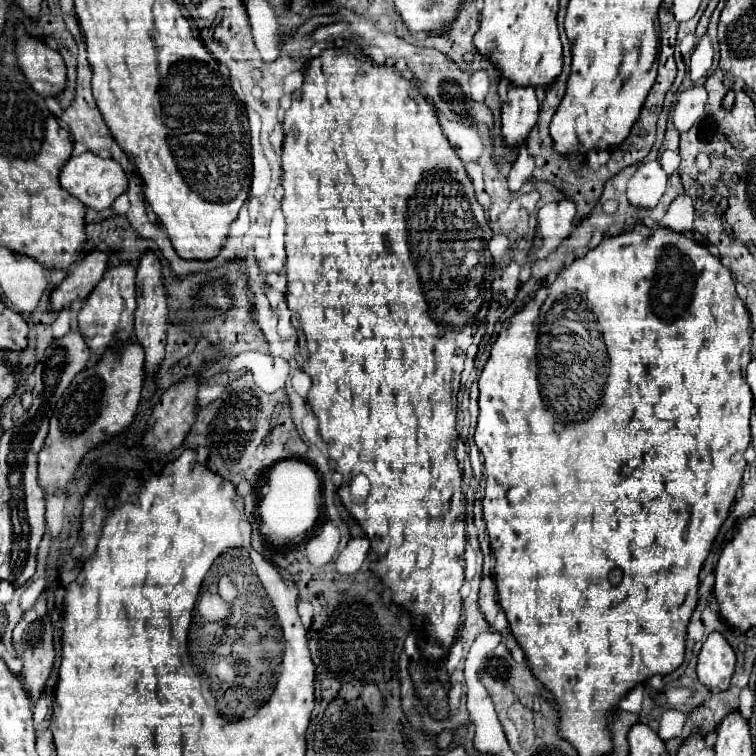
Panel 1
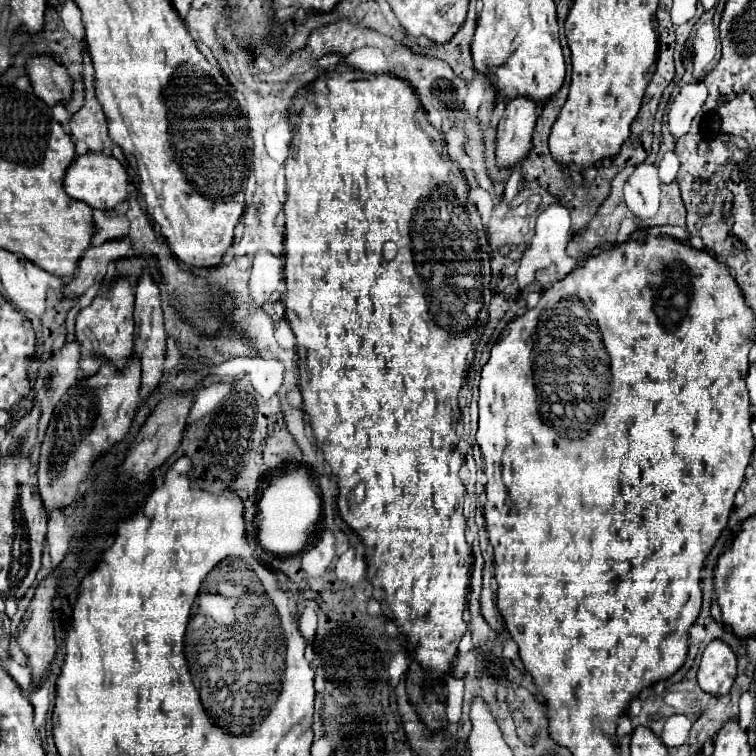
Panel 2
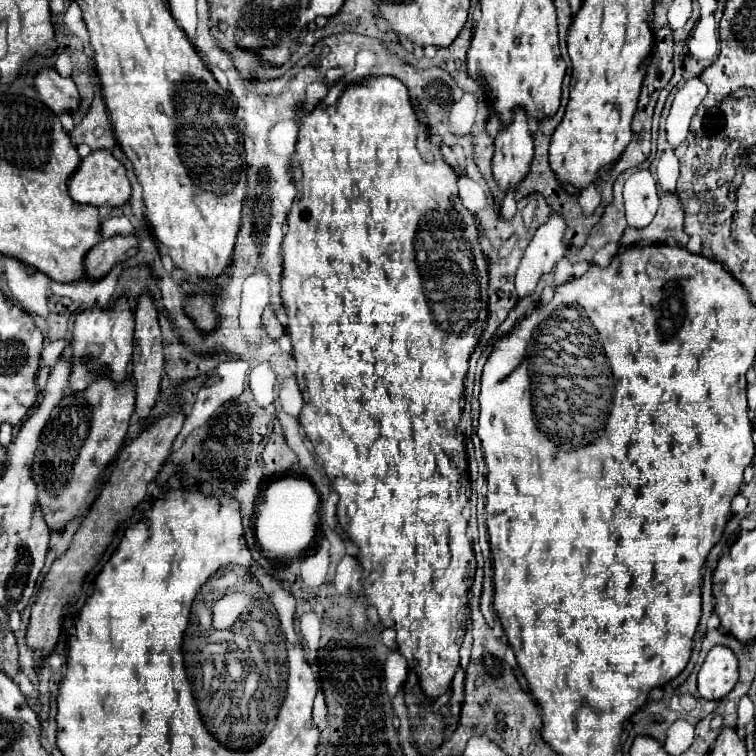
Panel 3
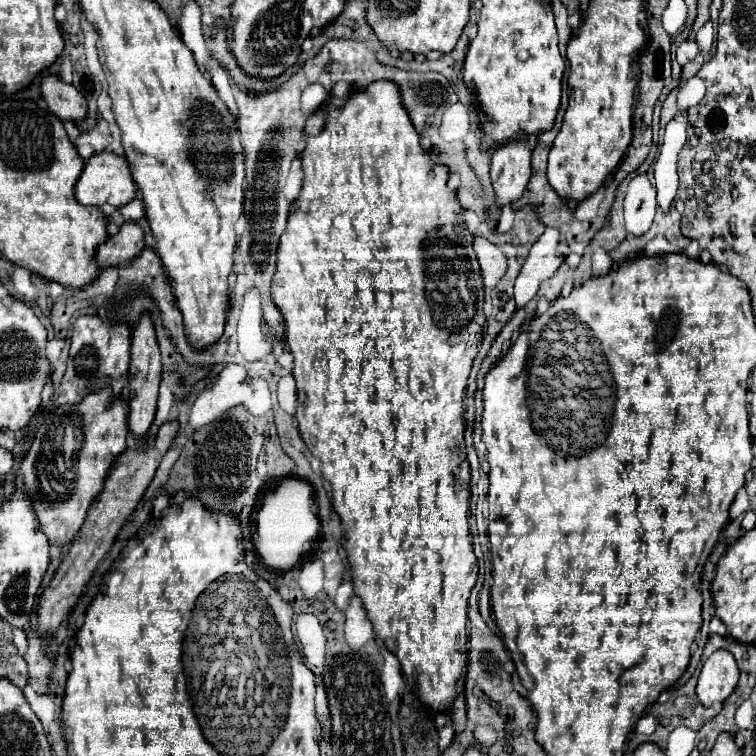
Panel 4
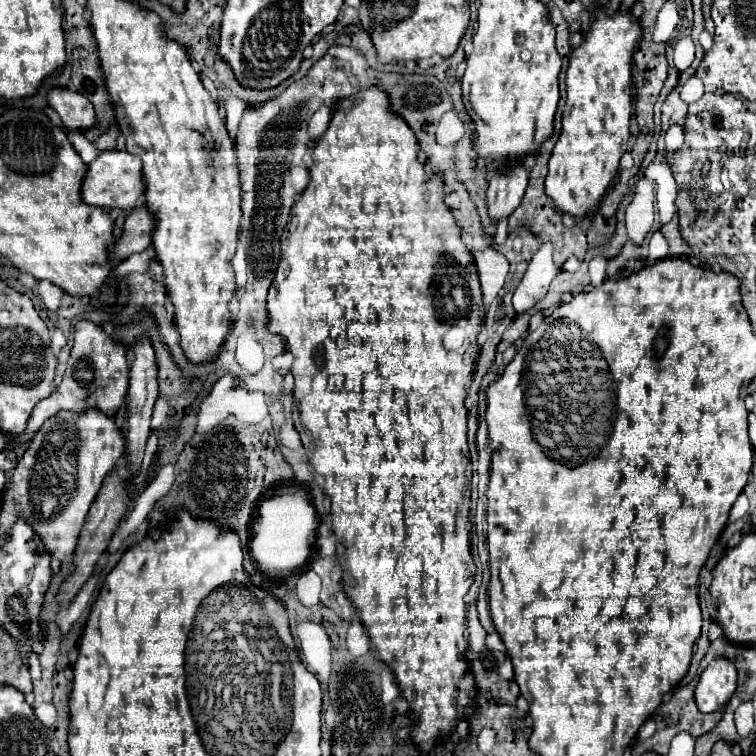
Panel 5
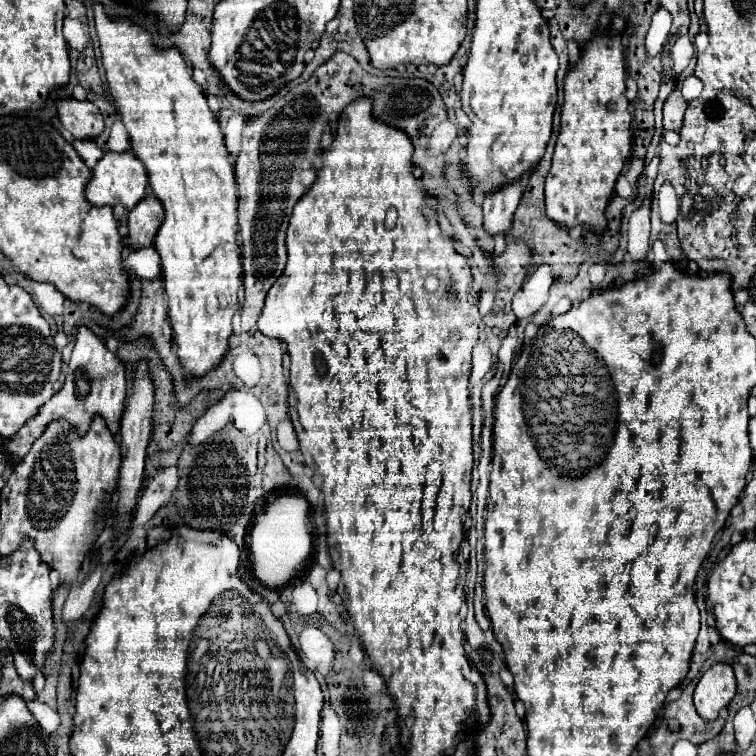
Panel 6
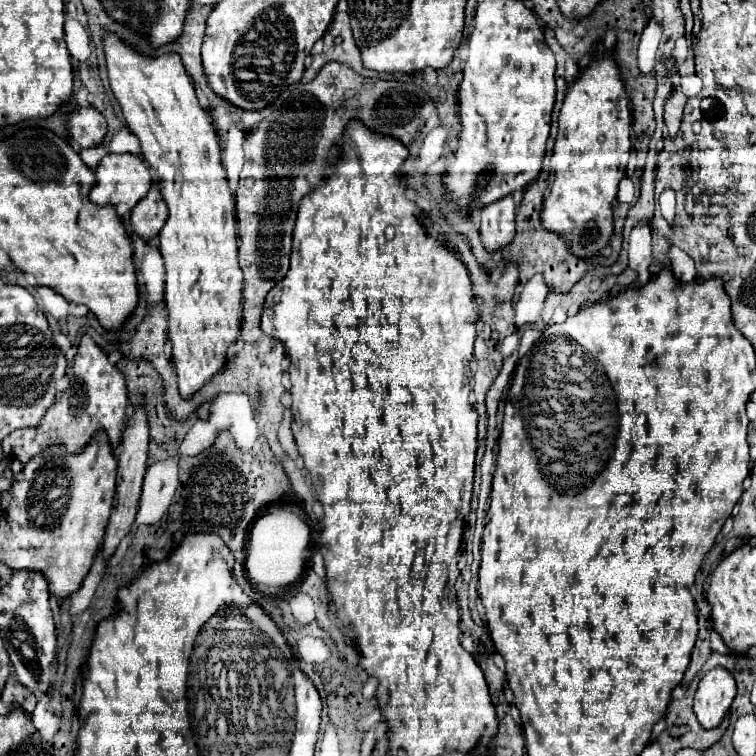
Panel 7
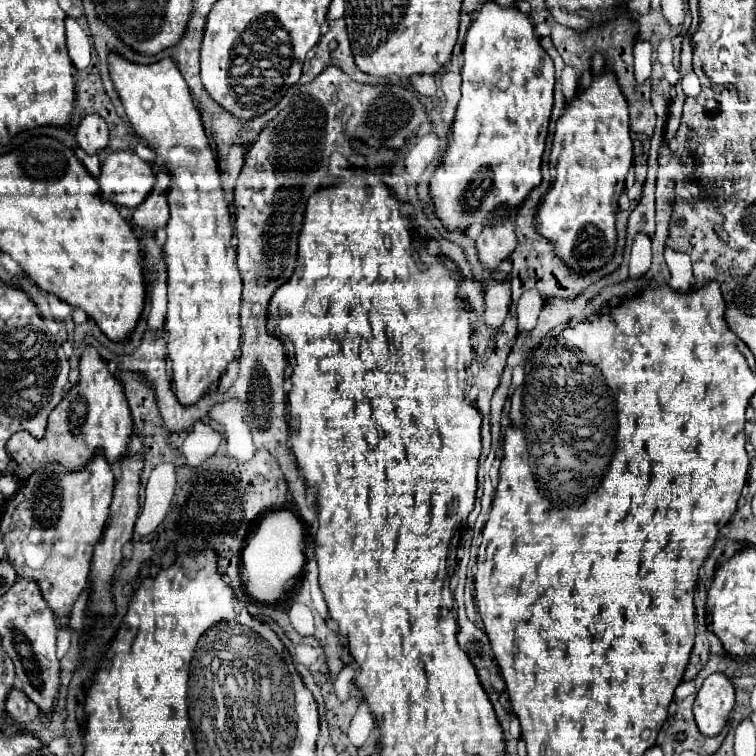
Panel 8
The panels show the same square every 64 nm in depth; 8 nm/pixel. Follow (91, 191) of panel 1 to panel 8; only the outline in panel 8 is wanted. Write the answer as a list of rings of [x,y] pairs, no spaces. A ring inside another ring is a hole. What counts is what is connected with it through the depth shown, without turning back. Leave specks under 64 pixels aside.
[[[122,150],[106,156],[98,182],[104,200],[126,208],[136,208],[154,190],[156,174],[152,164],[138,158],[134,152]]]

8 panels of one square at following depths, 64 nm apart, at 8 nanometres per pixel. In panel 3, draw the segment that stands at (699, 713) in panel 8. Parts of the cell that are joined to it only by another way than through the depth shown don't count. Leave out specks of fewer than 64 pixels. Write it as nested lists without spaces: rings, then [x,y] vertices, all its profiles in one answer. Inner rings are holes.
[[[714,646],[700,672],[698,694],[706,700],[722,700],[738,682],[738,660],[726,646]]]

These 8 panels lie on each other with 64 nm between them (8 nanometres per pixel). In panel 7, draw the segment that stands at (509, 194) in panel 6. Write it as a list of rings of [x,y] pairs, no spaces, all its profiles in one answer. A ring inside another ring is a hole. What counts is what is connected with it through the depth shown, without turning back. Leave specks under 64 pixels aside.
[[[502,198],[482,210],[482,226],[480,240],[486,252],[500,252],[514,238],[514,214],[516,202],[514,198]]]

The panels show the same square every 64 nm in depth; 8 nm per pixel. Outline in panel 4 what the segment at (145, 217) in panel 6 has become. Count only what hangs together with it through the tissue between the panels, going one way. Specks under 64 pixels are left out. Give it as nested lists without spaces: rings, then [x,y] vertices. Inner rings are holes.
[[[124,222],[116,236],[110,236],[108,242],[100,244],[96,260],[102,268],[114,264],[118,266],[124,260],[132,260],[144,250],[144,228],[138,222]]]

